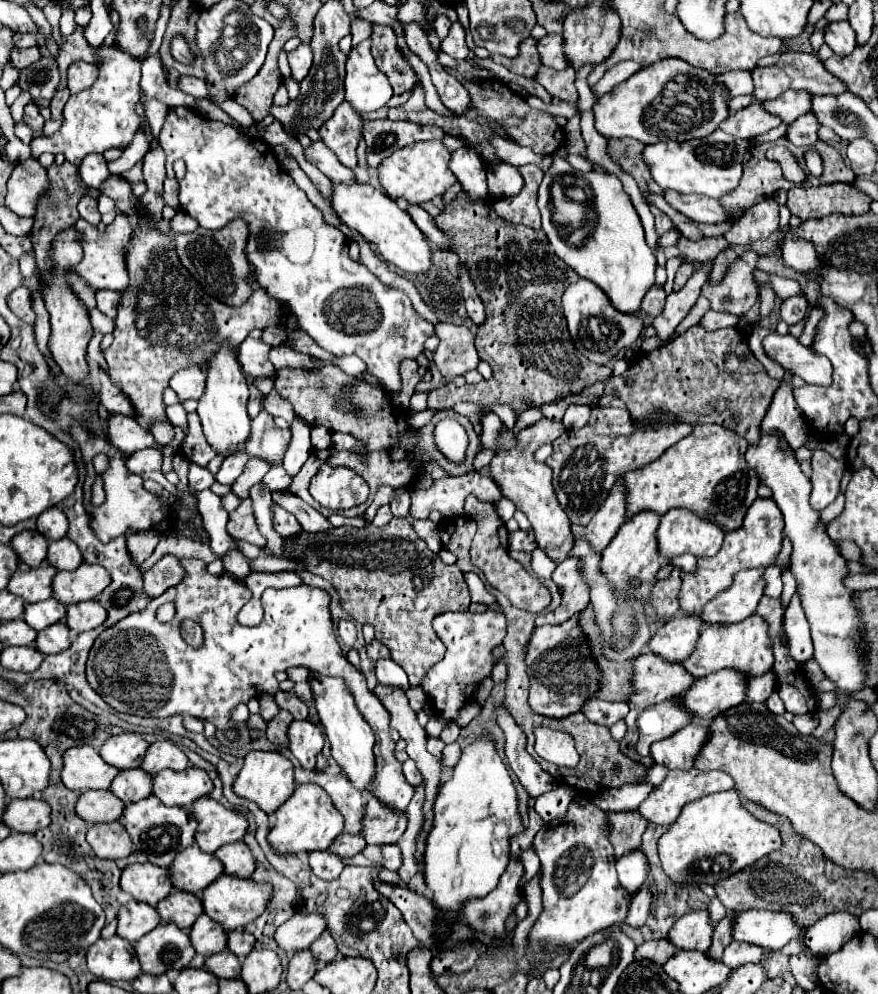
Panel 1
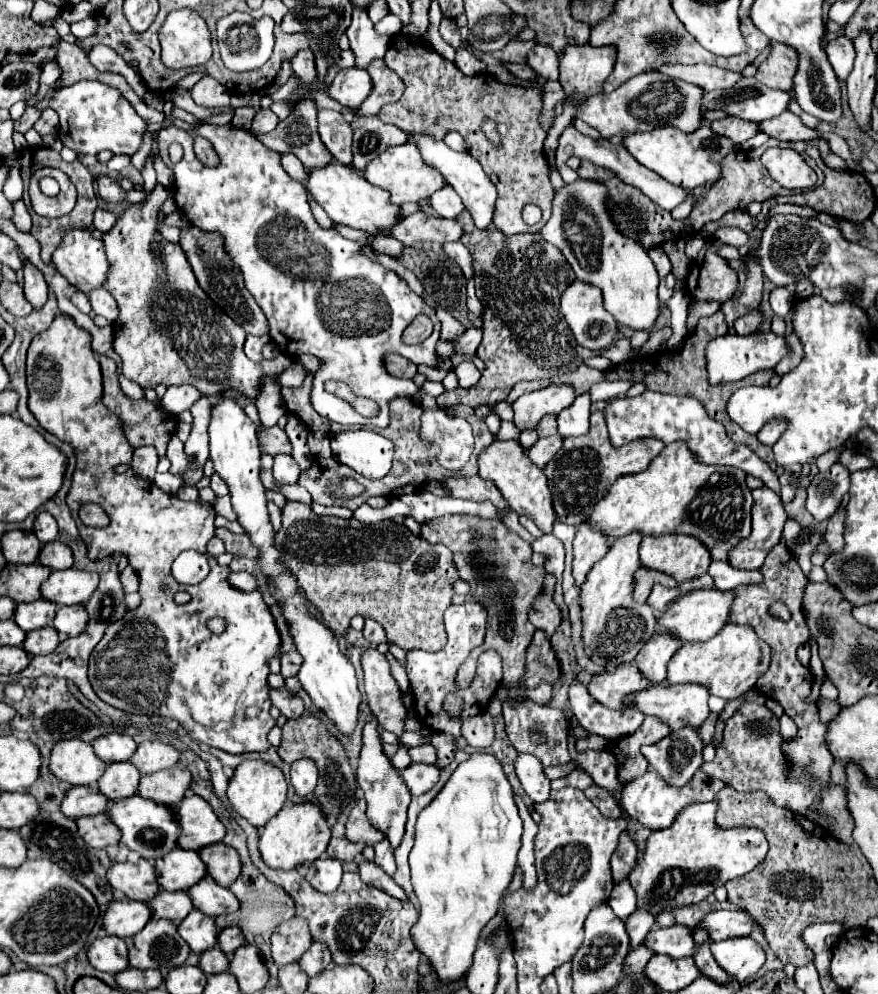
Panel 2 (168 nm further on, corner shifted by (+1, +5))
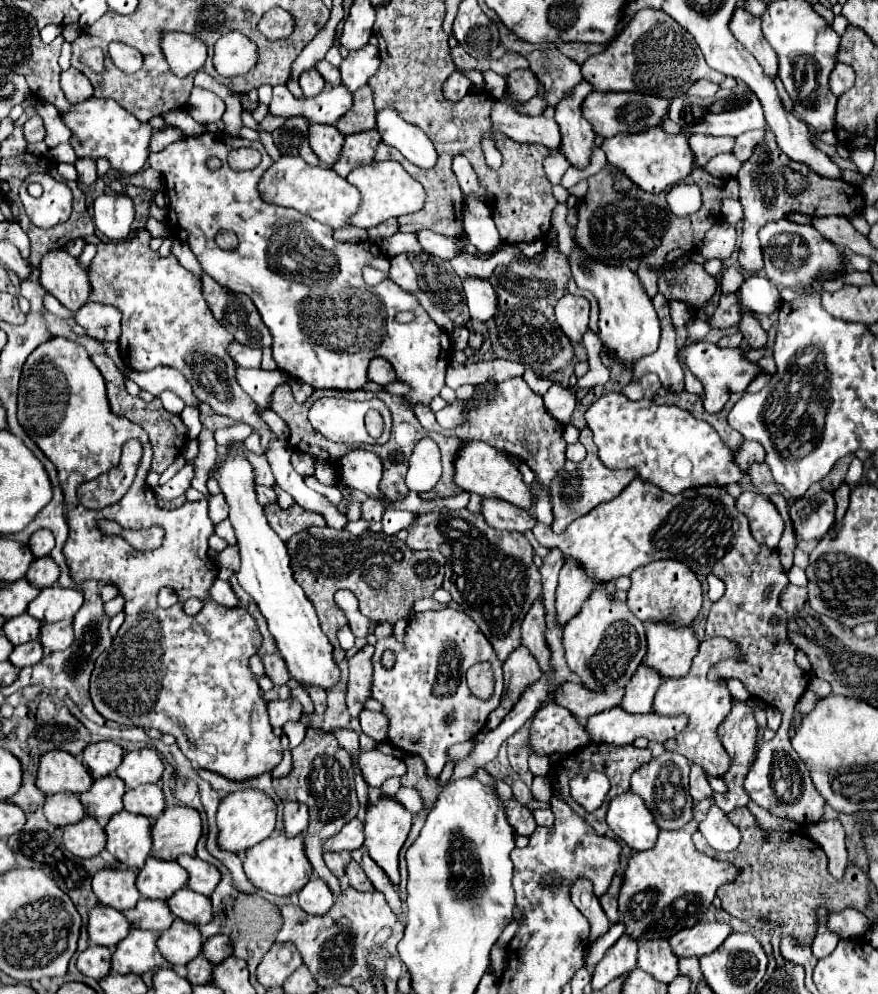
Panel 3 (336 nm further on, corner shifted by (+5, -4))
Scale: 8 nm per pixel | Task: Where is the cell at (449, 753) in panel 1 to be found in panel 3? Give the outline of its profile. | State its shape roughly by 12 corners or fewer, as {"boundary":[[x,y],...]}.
{"boundary":[[381,751],[359,755],[369,787],[381,787],[389,777],[401,777],[407,765],[401,757]]}

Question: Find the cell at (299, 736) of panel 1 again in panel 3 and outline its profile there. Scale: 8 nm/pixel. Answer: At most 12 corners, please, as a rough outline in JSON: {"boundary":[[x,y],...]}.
{"boundary":[[285,801],[285,833],[307,831],[307,807]]}

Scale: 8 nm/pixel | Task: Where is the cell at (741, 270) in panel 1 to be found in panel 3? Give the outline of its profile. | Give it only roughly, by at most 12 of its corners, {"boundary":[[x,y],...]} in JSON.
{"boundary":[[703,265],[659,279],[659,293],[701,311],[717,293]]}

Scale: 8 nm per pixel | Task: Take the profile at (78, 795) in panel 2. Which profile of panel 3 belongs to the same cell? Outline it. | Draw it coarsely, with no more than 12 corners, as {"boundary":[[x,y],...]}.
{"boundary":[[75,793],[47,795],[45,817],[55,827],[79,823],[85,807]]}

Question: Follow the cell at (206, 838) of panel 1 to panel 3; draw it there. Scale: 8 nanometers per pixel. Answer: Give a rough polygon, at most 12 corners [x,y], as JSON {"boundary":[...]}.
{"boundary":[[167,807],[153,823],[153,857],[195,855],[199,811]]}

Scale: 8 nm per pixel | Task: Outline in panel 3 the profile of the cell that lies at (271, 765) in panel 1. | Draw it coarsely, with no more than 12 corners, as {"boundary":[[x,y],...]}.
{"boundary":[[259,789],[229,793],[219,845],[241,853],[275,829],[277,803]]}

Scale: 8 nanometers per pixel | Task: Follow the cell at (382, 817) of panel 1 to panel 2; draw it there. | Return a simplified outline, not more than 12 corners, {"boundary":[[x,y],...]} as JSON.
{"boundary":[[357,800],[345,822],[345,838],[377,844],[385,836],[371,826],[365,800]]}

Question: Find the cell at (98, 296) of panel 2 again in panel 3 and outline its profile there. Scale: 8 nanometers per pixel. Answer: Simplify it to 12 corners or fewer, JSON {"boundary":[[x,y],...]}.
{"boundary":[[85,303],[75,321],[99,341],[117,341],[121,311]]}

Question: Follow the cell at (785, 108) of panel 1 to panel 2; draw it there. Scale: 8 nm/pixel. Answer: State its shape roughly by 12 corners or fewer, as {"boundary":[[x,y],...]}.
{"boundary":[[755,78],[707,92],[703,110],[763,122],[787,110],[787,92]]}

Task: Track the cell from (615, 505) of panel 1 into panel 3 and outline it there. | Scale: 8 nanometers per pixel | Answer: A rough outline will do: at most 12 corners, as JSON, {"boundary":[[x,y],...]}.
{"boundary":[[565,559],[557,587],[557,621],[565,625],[595,589],[593,579]]}

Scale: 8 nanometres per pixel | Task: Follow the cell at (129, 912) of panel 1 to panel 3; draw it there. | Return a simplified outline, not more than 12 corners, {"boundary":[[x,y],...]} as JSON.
{"boundary":[[107,905],[89,911],[95,945],[115,947],[131,933],[121,911]]}

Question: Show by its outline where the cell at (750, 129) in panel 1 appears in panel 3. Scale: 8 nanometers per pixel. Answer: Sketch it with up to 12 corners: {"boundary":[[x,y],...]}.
{"boundary":[[691,135],[697,167],[735,147],[733,137]]}

